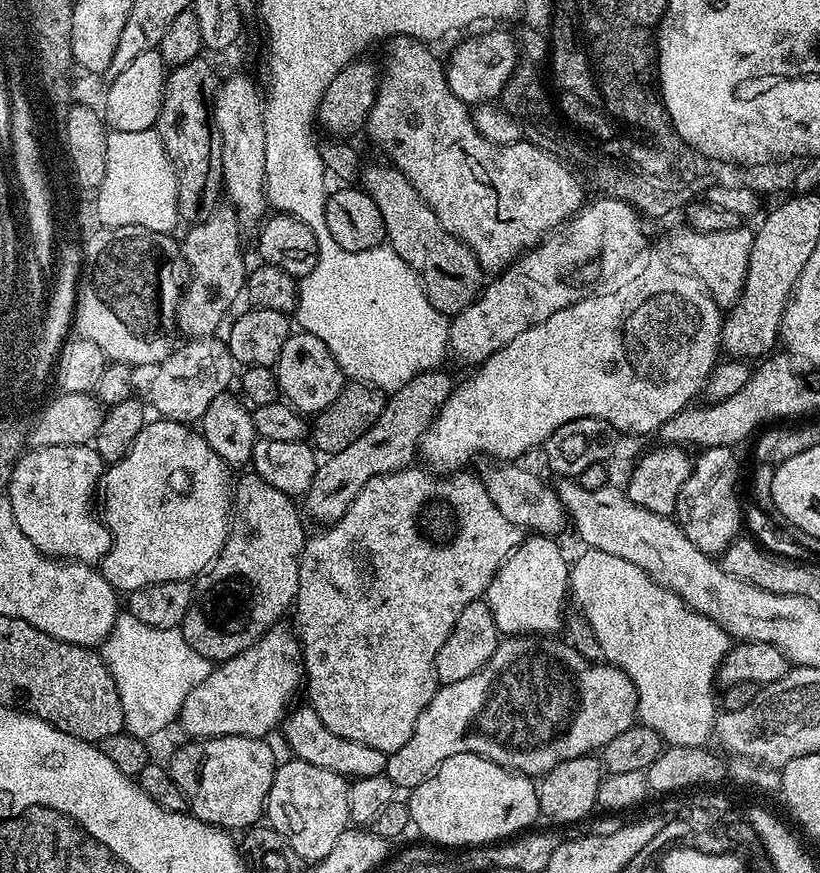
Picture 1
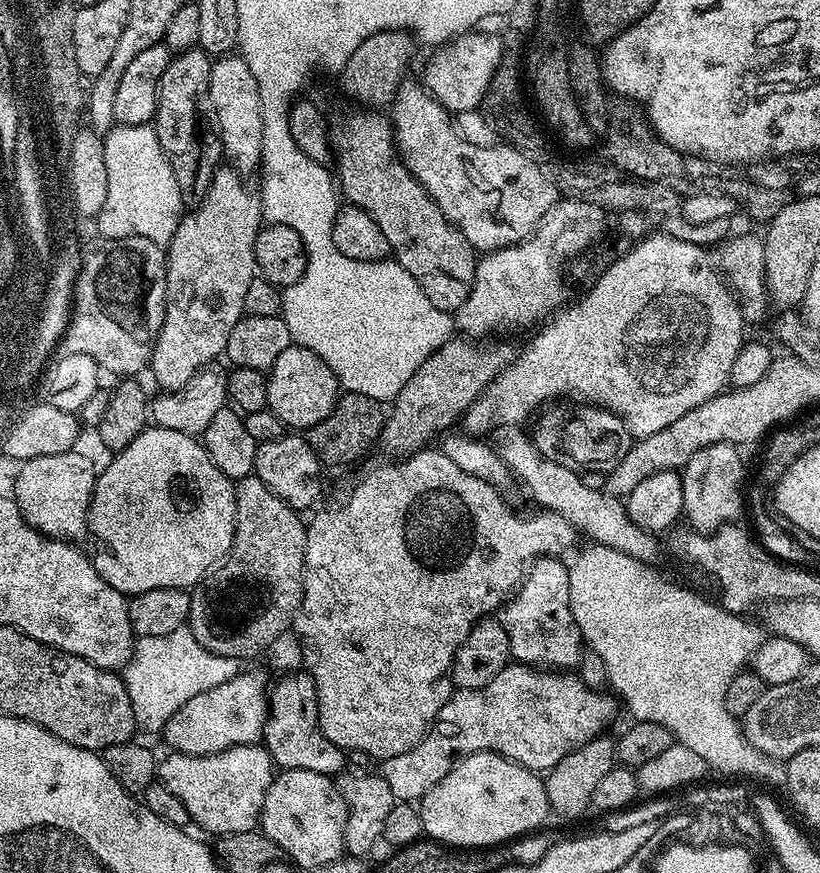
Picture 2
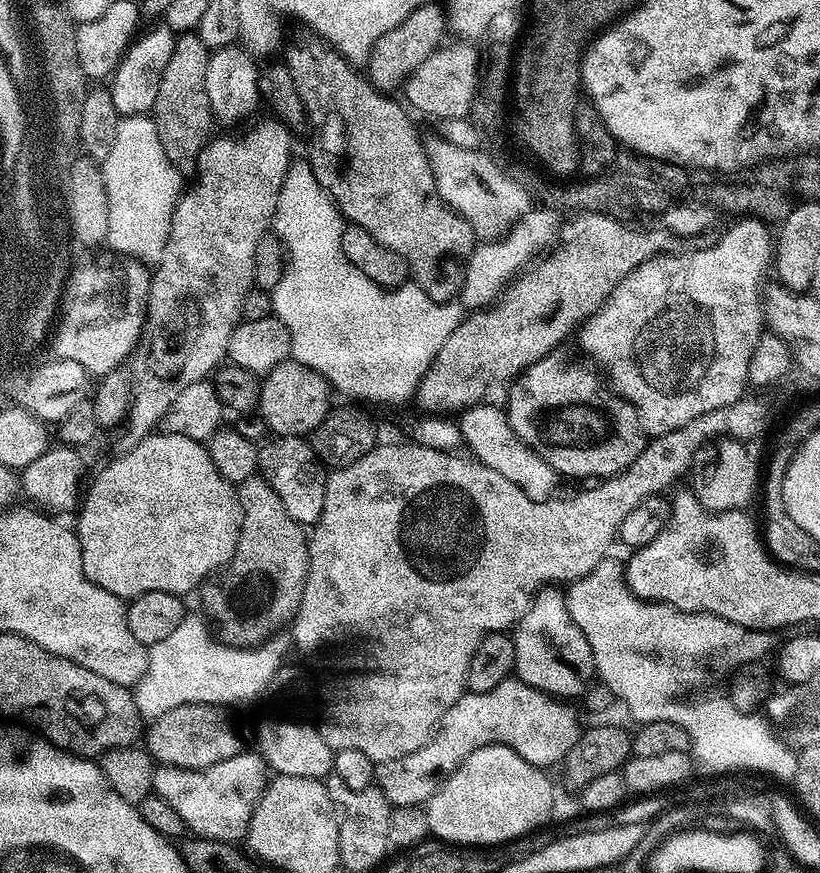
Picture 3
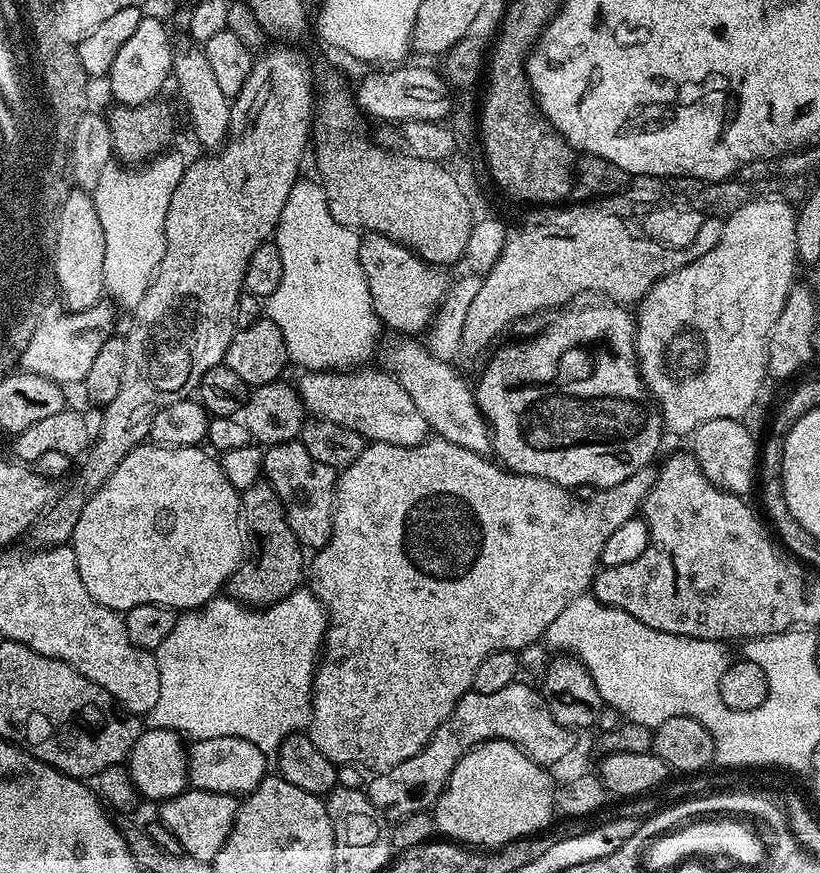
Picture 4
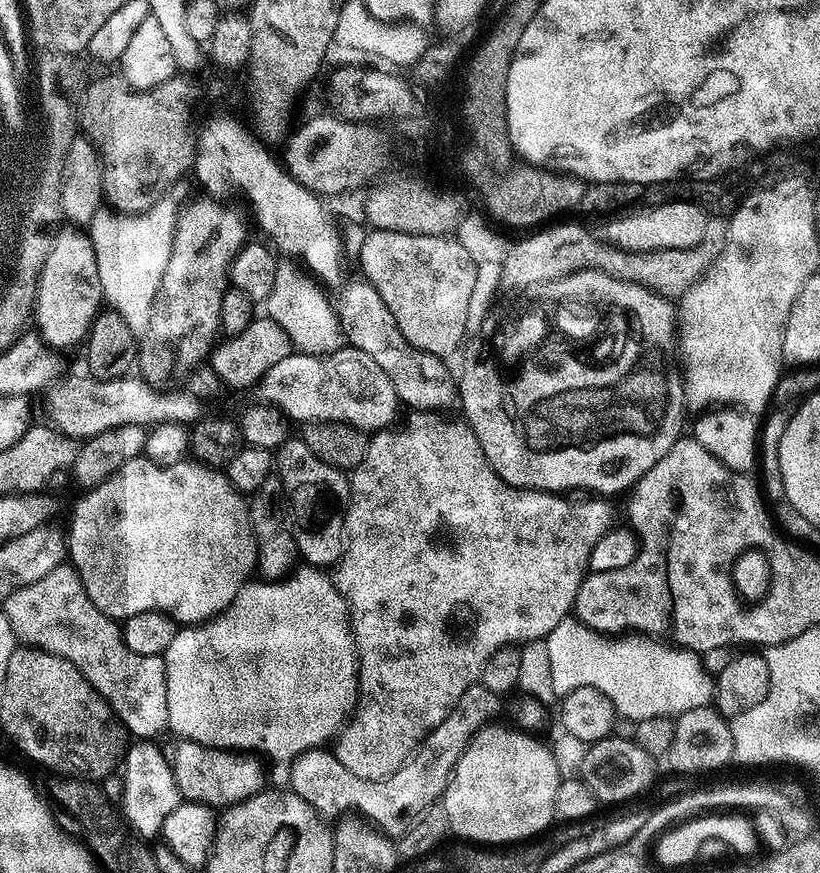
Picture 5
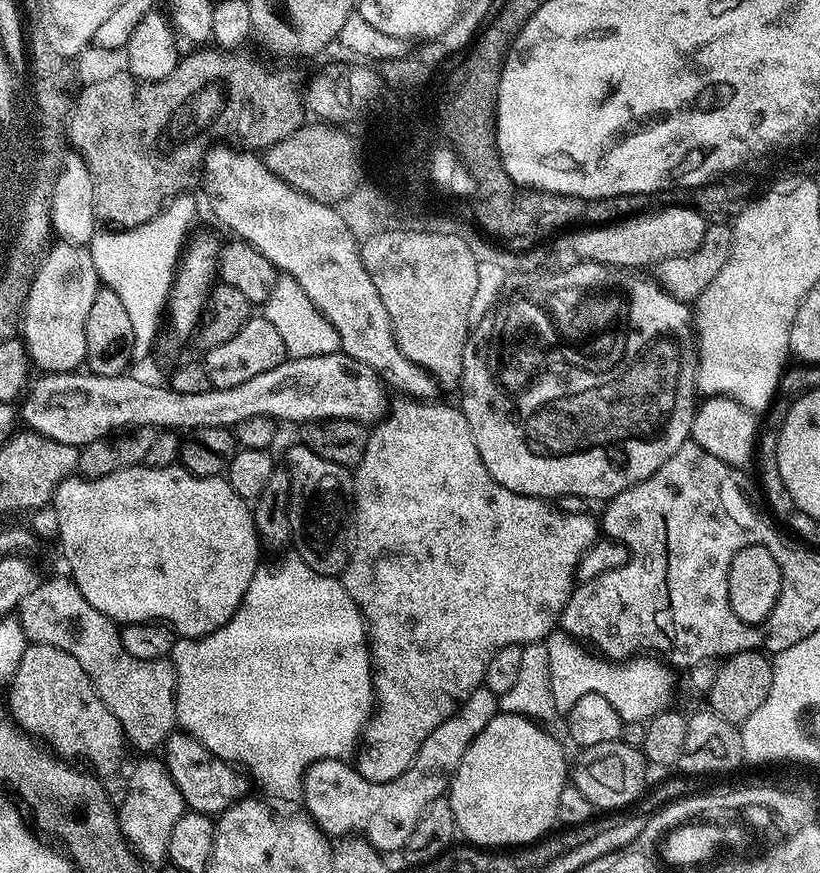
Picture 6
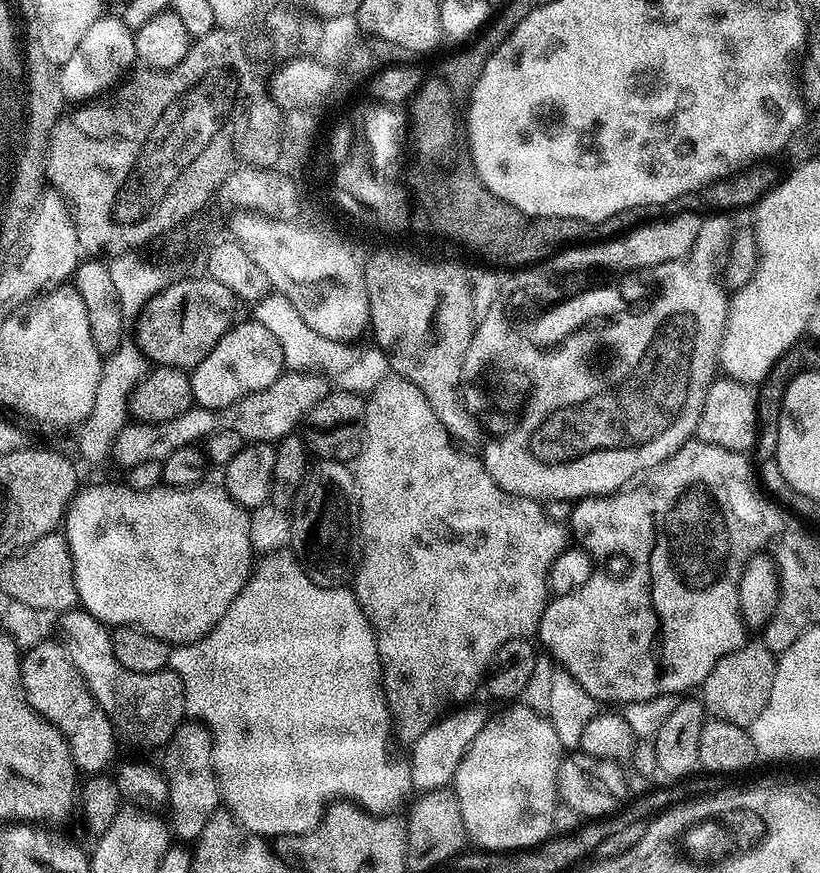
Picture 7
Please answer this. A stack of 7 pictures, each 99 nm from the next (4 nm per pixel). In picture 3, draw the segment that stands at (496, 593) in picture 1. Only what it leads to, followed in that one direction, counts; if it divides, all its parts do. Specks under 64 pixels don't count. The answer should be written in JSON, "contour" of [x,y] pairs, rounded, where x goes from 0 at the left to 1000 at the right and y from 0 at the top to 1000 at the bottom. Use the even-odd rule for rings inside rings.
{"contour":[[[667,672],[654,686],[646,699],[627,721],[629,735],[628,773],[638,784],[682,800],[688,804],[706,803],[728,778],[724,749],[715,726],[695,708],[687,677]],[[702,802],[702,803],[698,803]]]}

